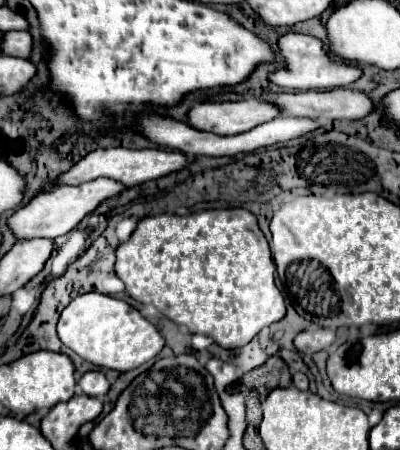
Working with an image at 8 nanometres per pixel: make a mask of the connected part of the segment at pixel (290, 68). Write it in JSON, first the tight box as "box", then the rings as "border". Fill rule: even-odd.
{"box":[270,34,360,90],"border":[[[284,34],[278,38],[278,54],[282,56],[282,64],[278,70],[270,72],[270,82],[288,90],[328,90],[354,82],[360,78],[360,70],[356,66],[348,66],[344,62],[336,62],[328,58],[322,48],[322,42],[308,34]]]}

